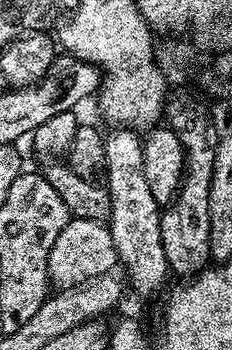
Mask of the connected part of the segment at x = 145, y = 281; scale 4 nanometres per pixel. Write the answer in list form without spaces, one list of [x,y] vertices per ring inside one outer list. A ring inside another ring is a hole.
[[[126,126],[111,132],[114,133],[111,136],[107,135],[104,140],[106,143],[104,184],[110,194],[108,227],[112,234],[112,242],[116,242],[118,264],[124,269],[125,279],[132,292],[134,288],[138,296],[154,296],[162,287],[163,289],[167,287],[166,276],[168,277],[170,272],[160,238],[162,213],[156,198],[152,198],[148,178],[144,178],[142,140],[139,135]]]

